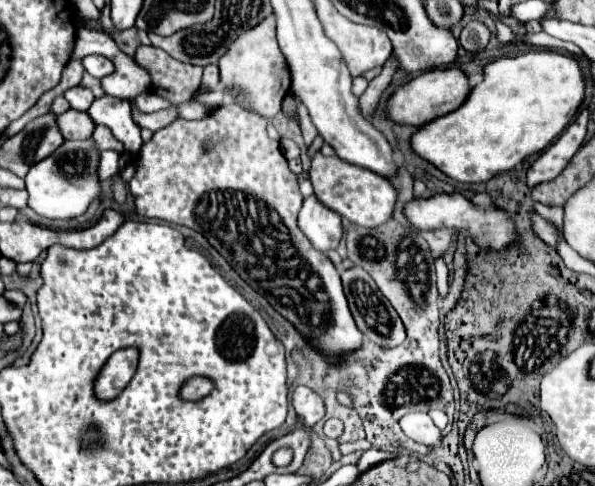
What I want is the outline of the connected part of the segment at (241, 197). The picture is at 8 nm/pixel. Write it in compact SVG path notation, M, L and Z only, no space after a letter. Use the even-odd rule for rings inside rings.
M235 103L219 107L201 121L179 117L171 125L153 133L153 139L141 147L135 163L137 173L129 181L129 189L135 197L137 213L203 233L245 283L263 297L267 293L265 299L271 307L279 311L307 341L311 337L311 345L323 353L329 365L339 365L339 361L361 347L363 333L357 329L349 311L335 265L325 253L315 251L297 227L297 215L303 203L299 181L287 167L279 143L269 139L267 119ZM203 141L217 143L217 147L205 151Z

